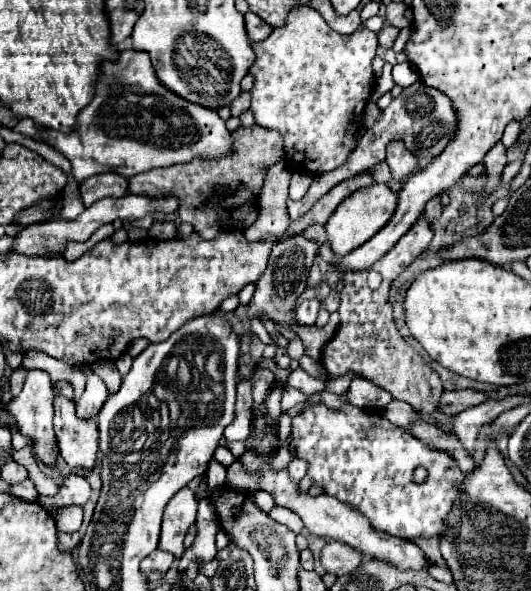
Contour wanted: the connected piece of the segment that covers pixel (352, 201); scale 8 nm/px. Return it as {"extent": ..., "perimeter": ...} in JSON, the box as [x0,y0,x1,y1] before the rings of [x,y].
{"extent":[326,184,396,256],"perimeter":[[[372,184],[368,188],[360,188],[354,194],[350,194],[330,216],[326,222],[326,234],[328,244],[336,256],[348,254],[348,250],[356,250],[356,246],[362,246],[388,218],[392,216],[392,210],[396,208],[396,192],[388,190],[388,184]]]}

